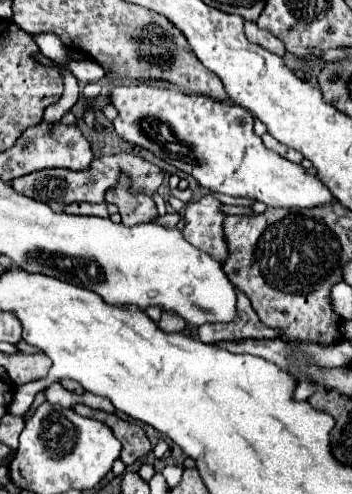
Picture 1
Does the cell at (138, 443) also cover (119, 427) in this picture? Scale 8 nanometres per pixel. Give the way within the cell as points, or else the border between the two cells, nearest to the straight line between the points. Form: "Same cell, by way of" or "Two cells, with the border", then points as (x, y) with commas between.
Same cell, by way of (128, 435)

